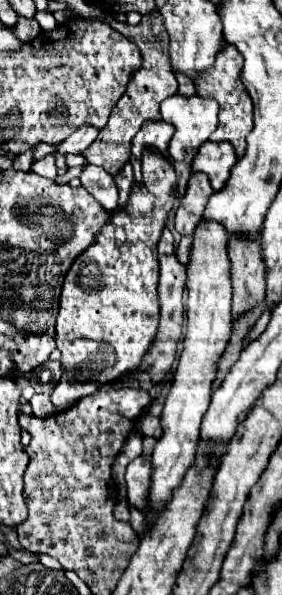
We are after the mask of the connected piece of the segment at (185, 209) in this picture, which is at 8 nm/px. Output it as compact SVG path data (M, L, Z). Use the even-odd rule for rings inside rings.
M194 172L188 182L186 196L182 198L182 204L176 210L176 230L180 234L194 232L194 226L202 220L202 212L204 212L206 202L212 192L214 190L210 186L208 176L202 172Z

